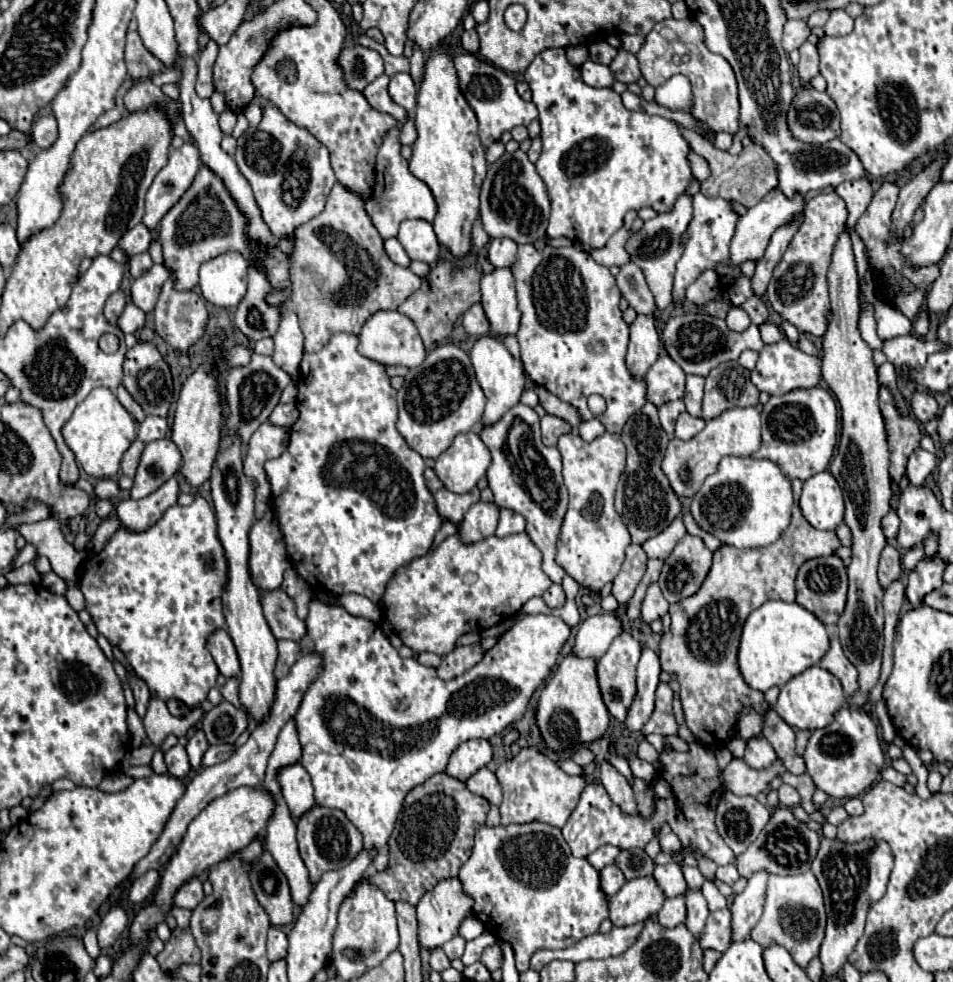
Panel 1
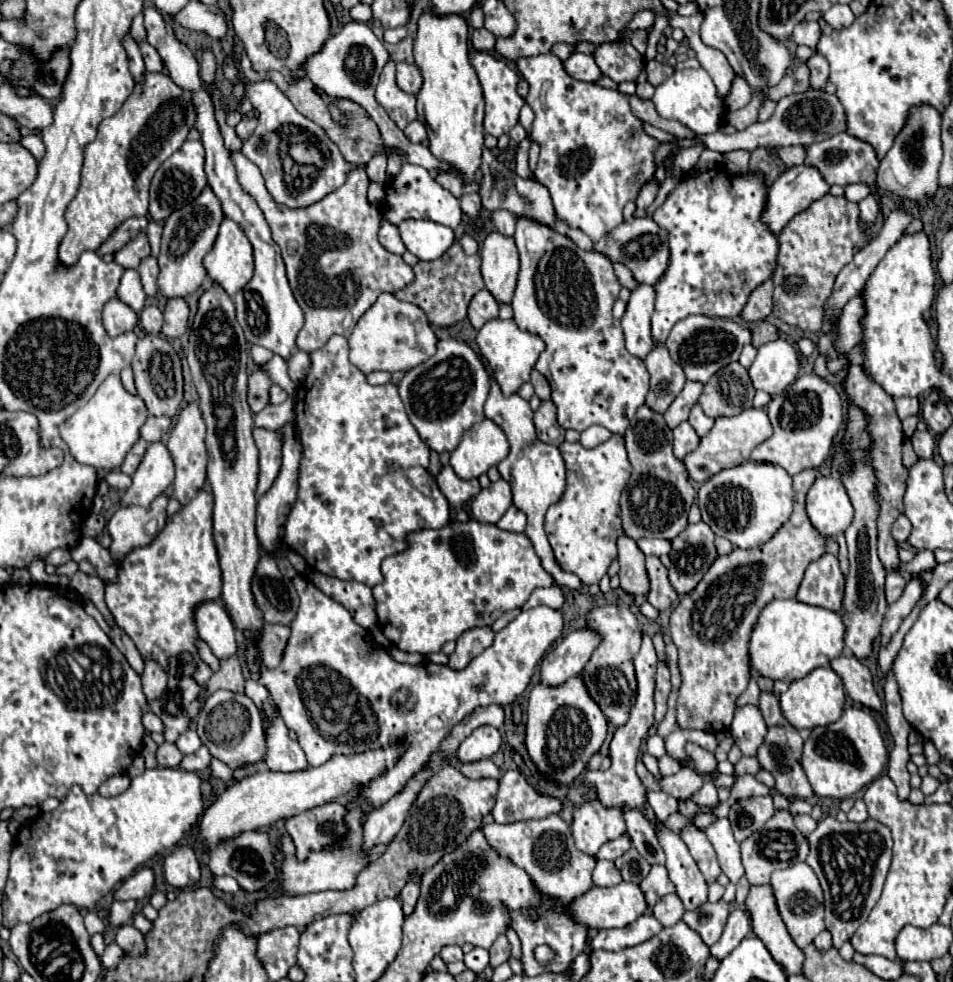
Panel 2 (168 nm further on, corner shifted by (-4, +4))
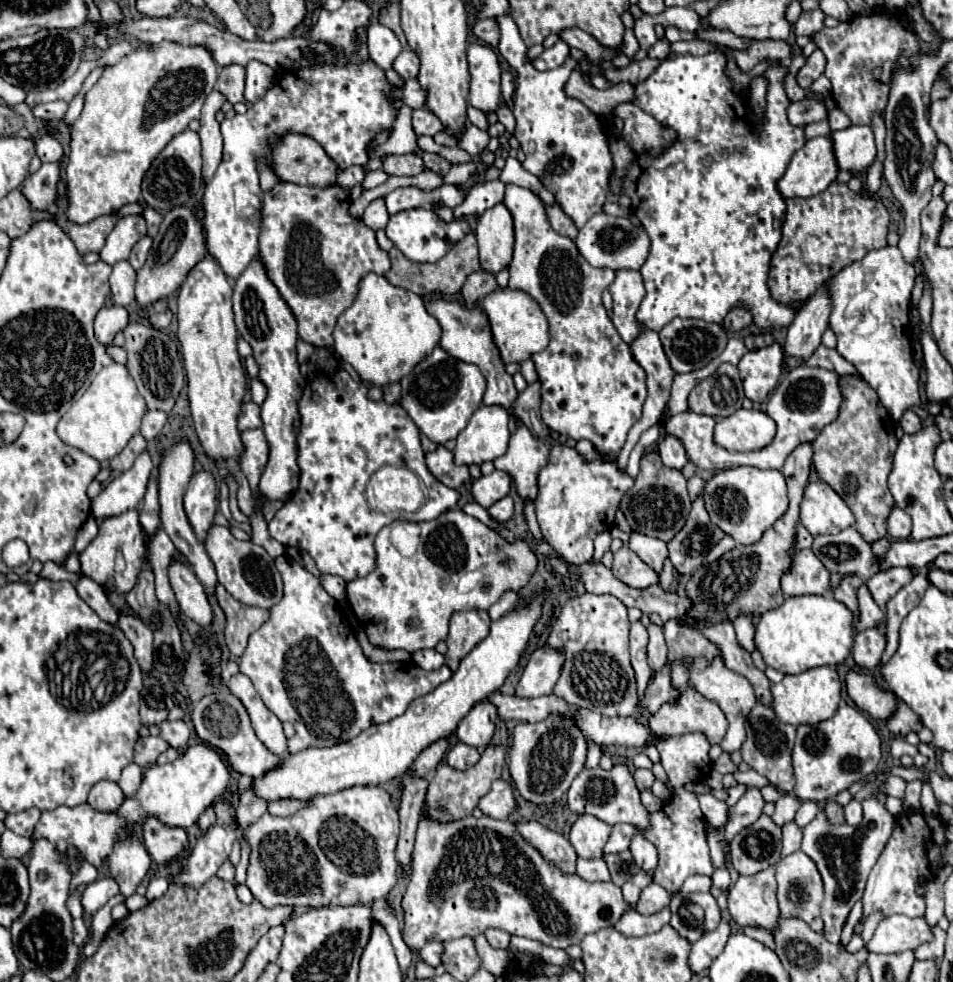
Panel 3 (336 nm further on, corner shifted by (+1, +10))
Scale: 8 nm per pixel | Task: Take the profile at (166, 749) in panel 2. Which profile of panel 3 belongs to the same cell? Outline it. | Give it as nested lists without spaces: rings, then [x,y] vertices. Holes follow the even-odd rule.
[[[153,735],[141,737],[135,745],[135,763],[141,767],[153,765],[157,761],[157,757],[161,753],[165,753],[167,749],[169,749],[169,745],[161,737],[153,737]]]

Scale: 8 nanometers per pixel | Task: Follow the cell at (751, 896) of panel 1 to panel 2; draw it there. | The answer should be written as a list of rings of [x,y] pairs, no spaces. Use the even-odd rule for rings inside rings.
[[[734,909],[728,917],[728,923],[724,927],[722,937],[710,947],[710,955],[722,961],[746,935],[750,933],[750,919],[748,913],[742,909]]]

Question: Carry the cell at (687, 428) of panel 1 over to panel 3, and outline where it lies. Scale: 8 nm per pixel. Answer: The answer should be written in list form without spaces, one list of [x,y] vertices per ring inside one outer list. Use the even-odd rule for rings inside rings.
[[[665,435],[659,443],[657,443],[659,455],[663,459],[665,467],[673,467],[673,469],[683,469],[683,465],[687,463],[687,451],[683,449],[683,443],[677,437]]]

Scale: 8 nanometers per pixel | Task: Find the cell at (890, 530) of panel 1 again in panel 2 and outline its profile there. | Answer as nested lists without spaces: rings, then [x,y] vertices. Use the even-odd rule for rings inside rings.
[[[900,515],[900,517],[894,521],[894,525],[892,525],[892,537],[894,537],[900,545],[904,545],[904,543],[908,541],[910,531],[912,531],[912,523],[908,521],[906,515]]]

